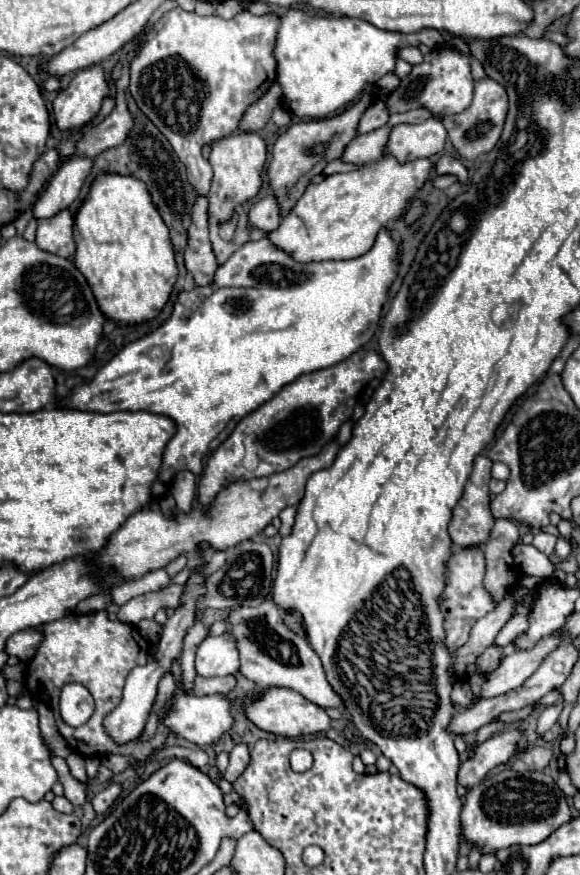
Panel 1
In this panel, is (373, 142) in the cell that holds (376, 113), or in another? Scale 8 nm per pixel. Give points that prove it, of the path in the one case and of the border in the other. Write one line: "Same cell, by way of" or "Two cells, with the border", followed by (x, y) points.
Two cells, with the border (358, 133), (368, 134), (369, 132), (373, 132), (373, 130), (376, 130), (377, 128), (381, 128), (381, 126), (384, 126), (389, 121), (390, 115)

